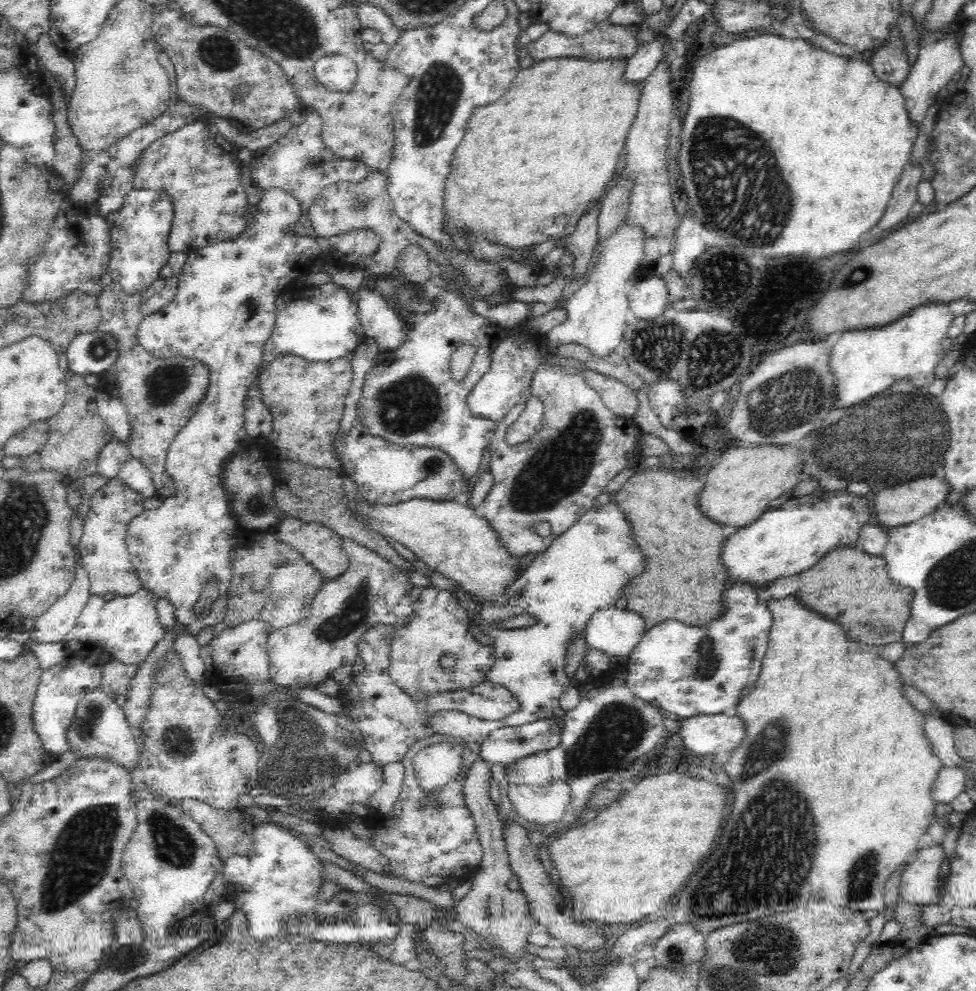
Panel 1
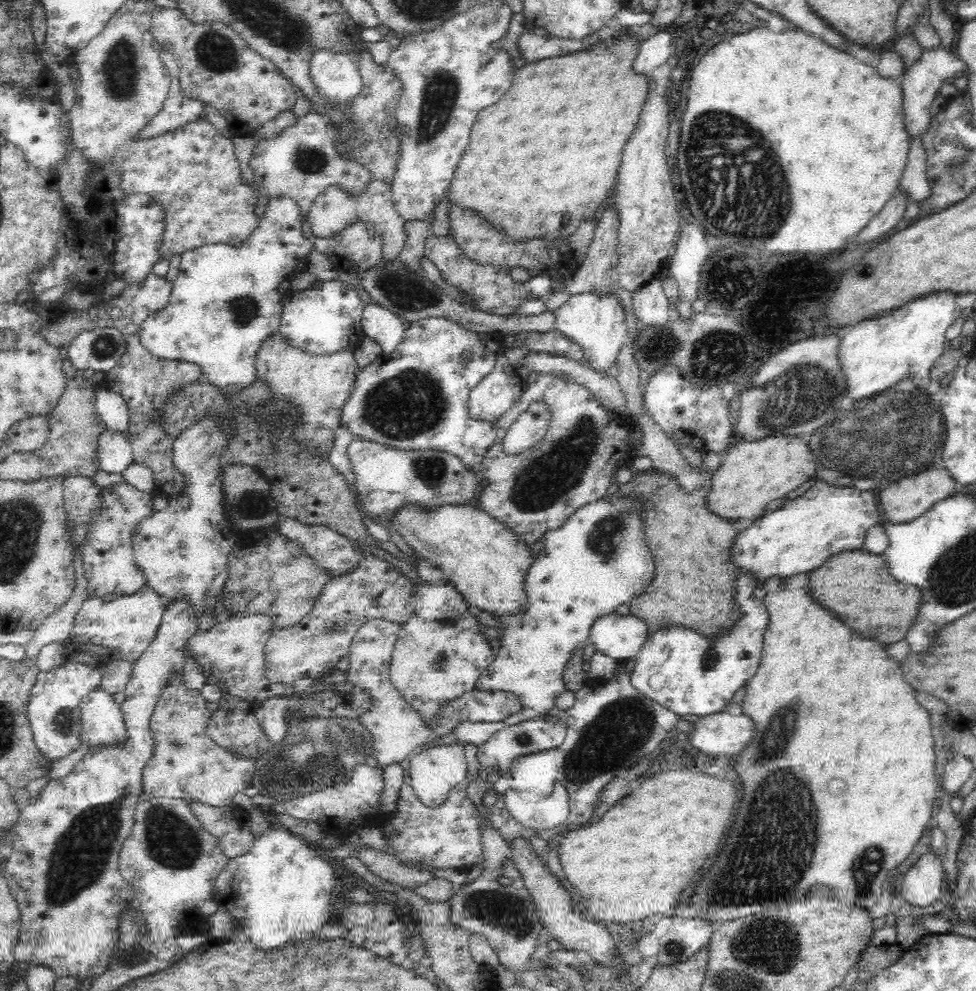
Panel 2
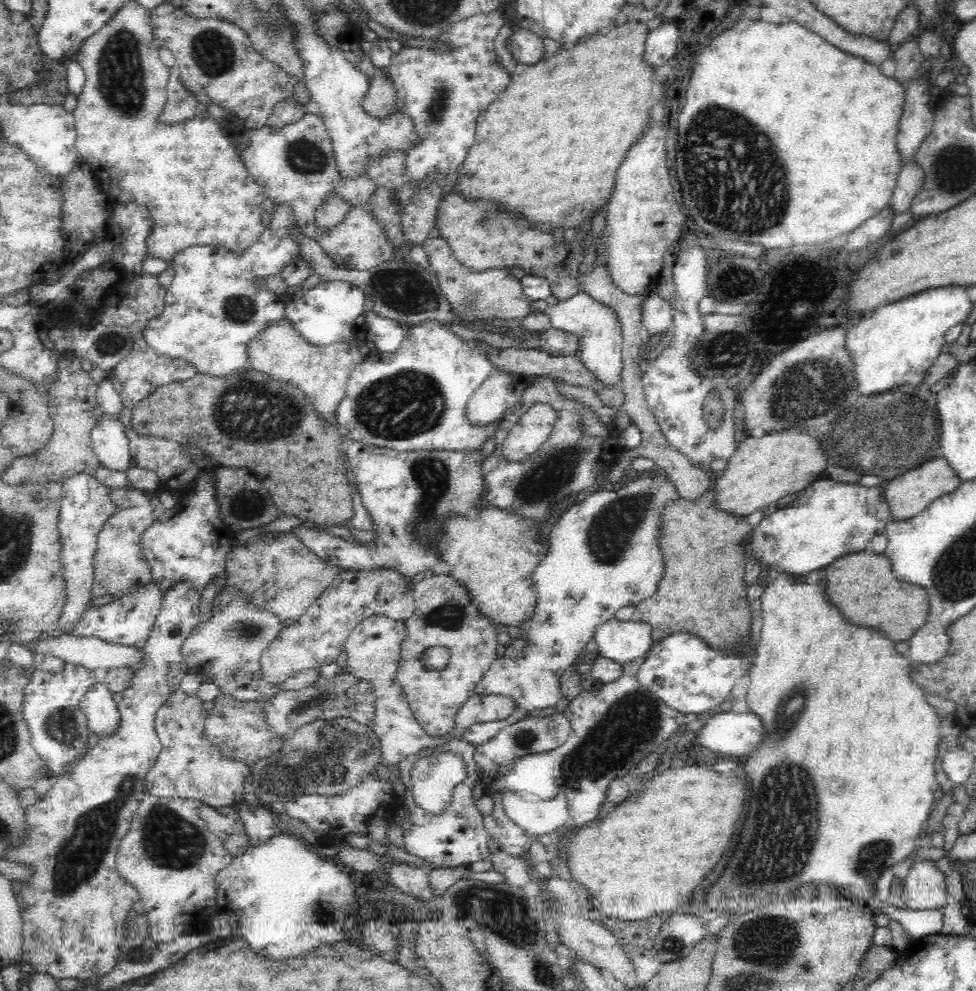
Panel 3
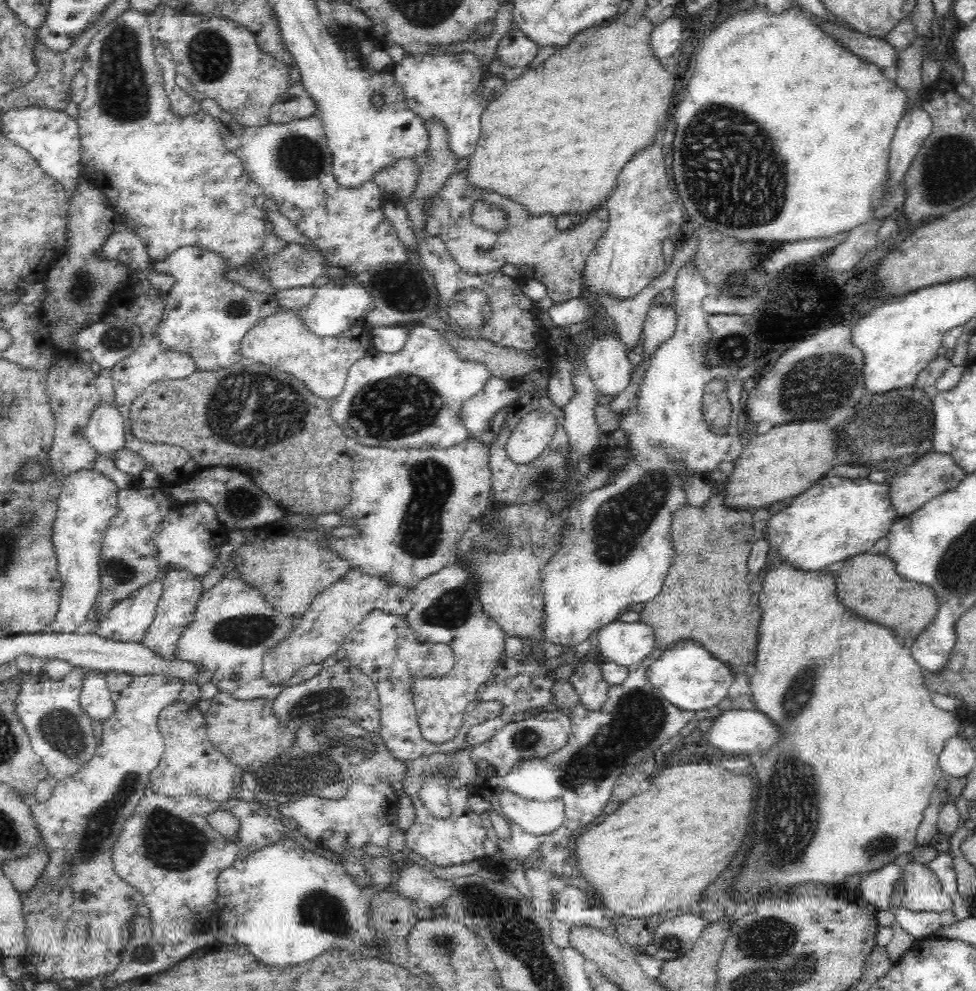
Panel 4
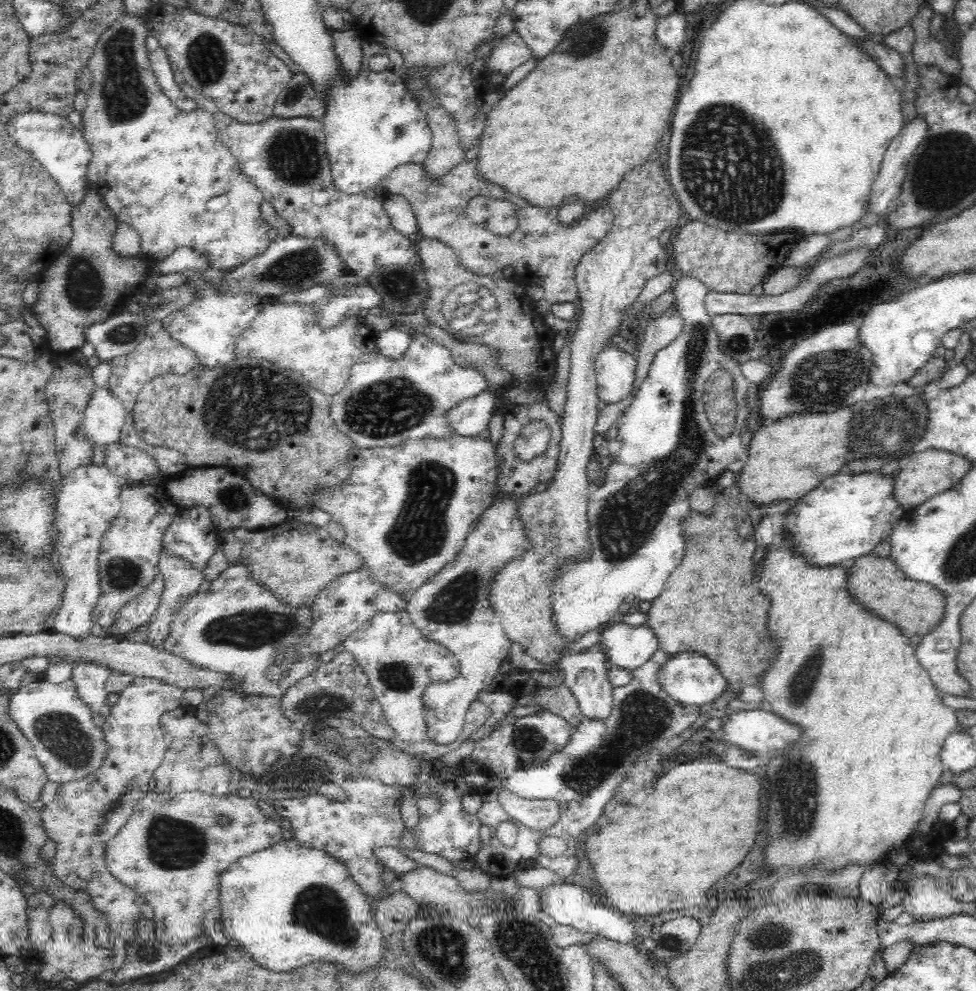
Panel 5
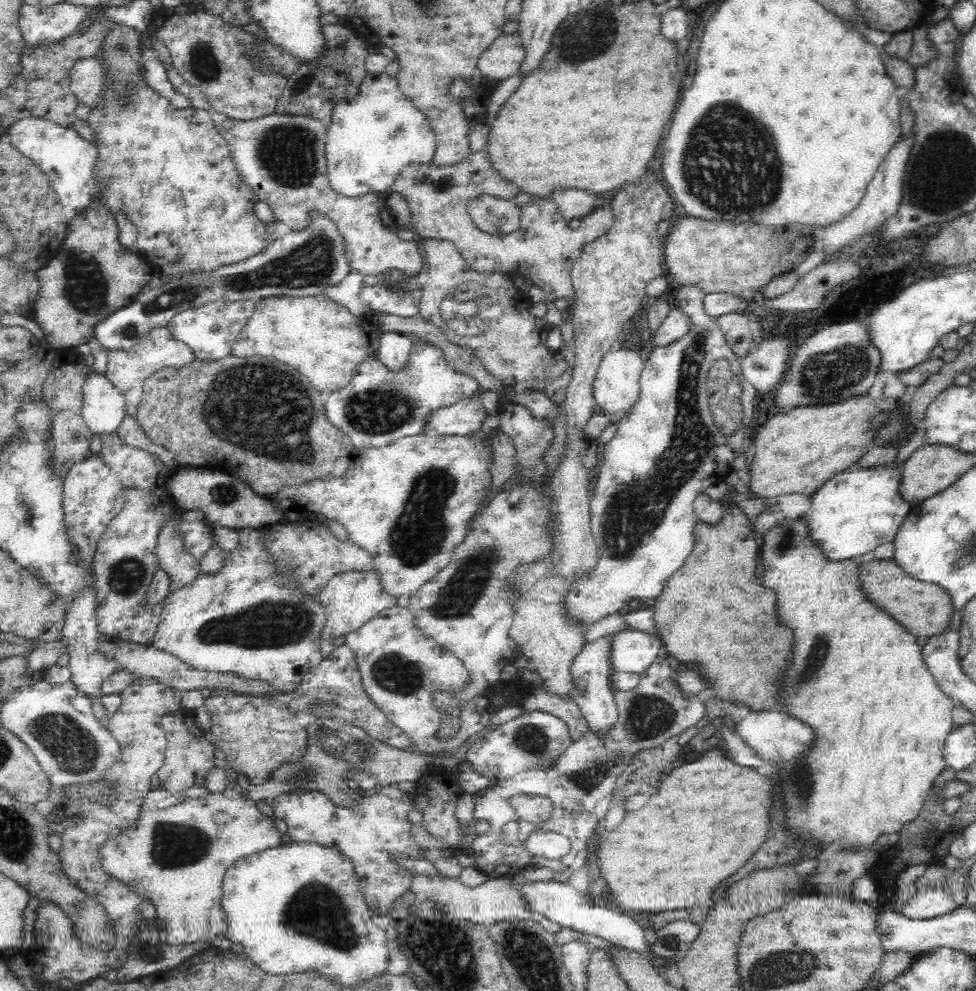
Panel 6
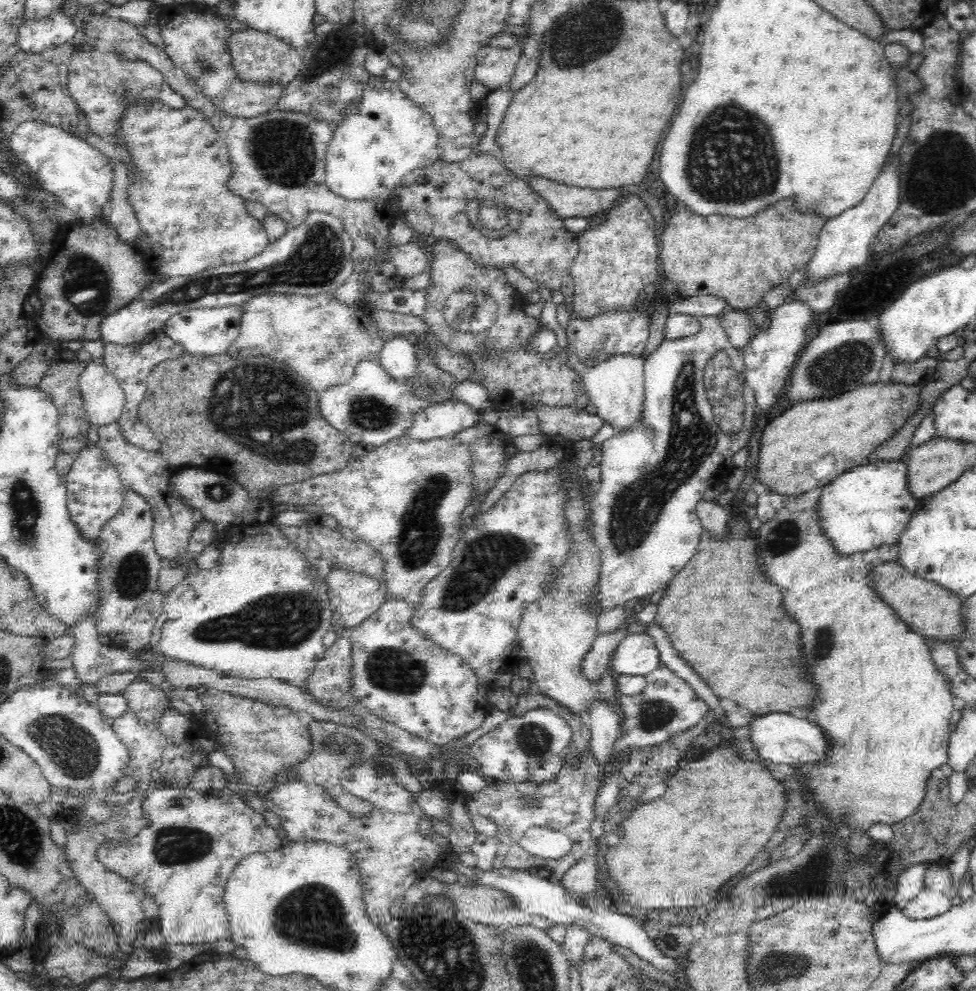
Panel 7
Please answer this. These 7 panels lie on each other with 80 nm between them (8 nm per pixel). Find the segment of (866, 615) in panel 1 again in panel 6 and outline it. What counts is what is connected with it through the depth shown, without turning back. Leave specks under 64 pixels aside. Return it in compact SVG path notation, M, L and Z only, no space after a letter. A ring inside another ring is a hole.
M893 559L860 562L857 573L858 586L864 598L901 624L912 636L932 636L942 632L948 624L953 611L949 594L937 584L908 576Z

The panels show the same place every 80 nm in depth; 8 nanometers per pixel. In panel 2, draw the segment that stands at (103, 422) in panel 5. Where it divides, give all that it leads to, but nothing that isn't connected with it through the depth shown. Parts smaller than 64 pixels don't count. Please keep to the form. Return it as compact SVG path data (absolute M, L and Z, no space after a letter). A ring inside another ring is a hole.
M104 430L100 432L96 458L99 470L108 474L118 474L133 461L133 450L124 435Z

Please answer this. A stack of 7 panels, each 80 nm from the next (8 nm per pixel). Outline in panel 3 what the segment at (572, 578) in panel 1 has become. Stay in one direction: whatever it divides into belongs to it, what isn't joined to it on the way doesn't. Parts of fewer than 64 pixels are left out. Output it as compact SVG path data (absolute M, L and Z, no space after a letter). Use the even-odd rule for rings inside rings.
M654 468L643 471L640 478L626 482L620 491L604 490L598 495L582 499L568 508L550 530L546 538L547 551L533 568L531 583L535 594L533 613L517 624L520 636L511 638L502 658L491 662L478 681L478 695L508 696L515 701L517 710L504 721L472 724L461 732L466 742L484 744L506 726L527 718L534 710L554 707L562 698L560 678L578 657L580 651L592 640L595 628L614 617L617 610L635 605L639 600L652 596L663 573L661 554L657 550L655 532L661 508L668 499L678 498L675 486L667 481L663 472Z

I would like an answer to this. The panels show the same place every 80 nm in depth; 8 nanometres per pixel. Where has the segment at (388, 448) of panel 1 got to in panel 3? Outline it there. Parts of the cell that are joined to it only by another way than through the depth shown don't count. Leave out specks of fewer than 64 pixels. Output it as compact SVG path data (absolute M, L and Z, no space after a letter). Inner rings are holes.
M348 441L345 454L346 462L354 474L361 502L372 520L373 532L376 536L374 542L351 543L349 540L326 532L324 528L294 526L289 531L324 564L339 568L340 572L389 568L410 581L416 578L418 573L432 570L438 564L438 558L431 550L427 550L427 544L437 533L437 526L441 518L446 513L466 515L470 508L476 507L482 495L485 494L484 480L481 477L482 452L480 450L474 454L428 450L400 452L360 441Z

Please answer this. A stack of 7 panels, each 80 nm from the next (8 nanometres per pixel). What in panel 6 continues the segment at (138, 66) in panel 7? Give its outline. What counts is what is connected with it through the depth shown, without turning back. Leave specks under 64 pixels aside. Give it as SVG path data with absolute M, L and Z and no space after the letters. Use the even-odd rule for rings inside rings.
M149 50L147 52L143 61L143 72L146 75L148 85L154 88L154 91L166 97L170 101L170 104L185 111L191 107L191 100L174 88L170 77L168 77L168 69L157 55L157 51ZM92 56L86 60L80 60L72 68L70 84L72 93L76 98L92 108L99 96L99 90L103 85L103 68L99 65L99 56Z

